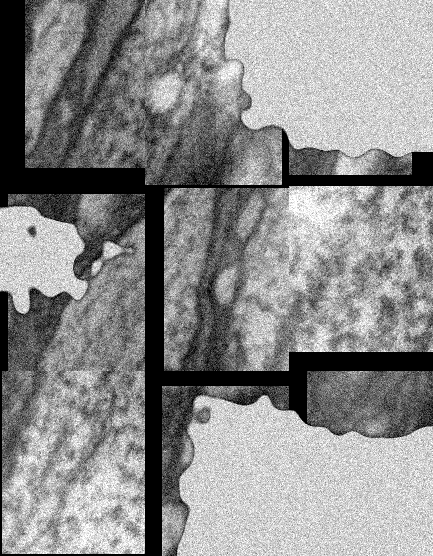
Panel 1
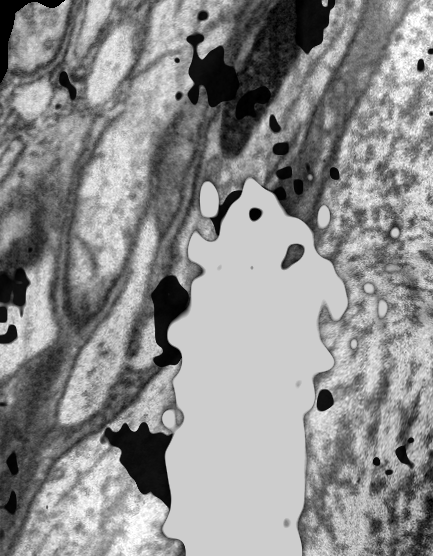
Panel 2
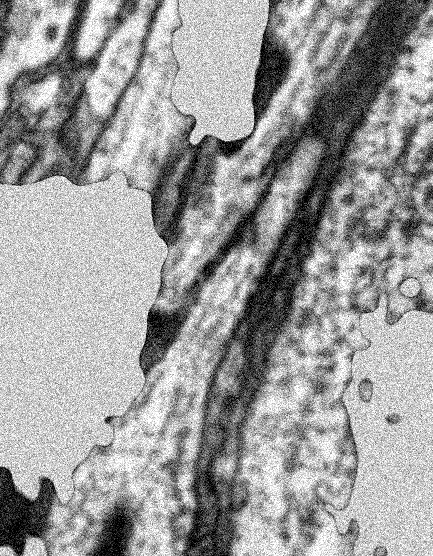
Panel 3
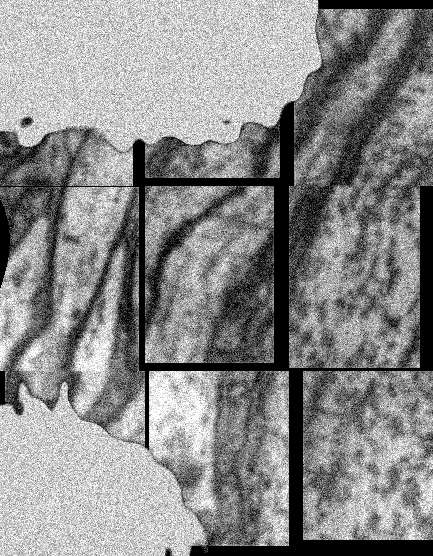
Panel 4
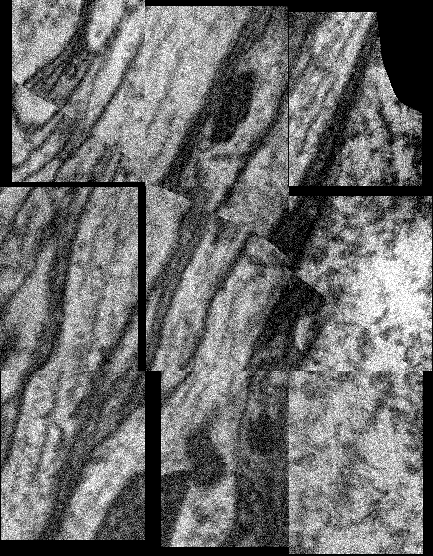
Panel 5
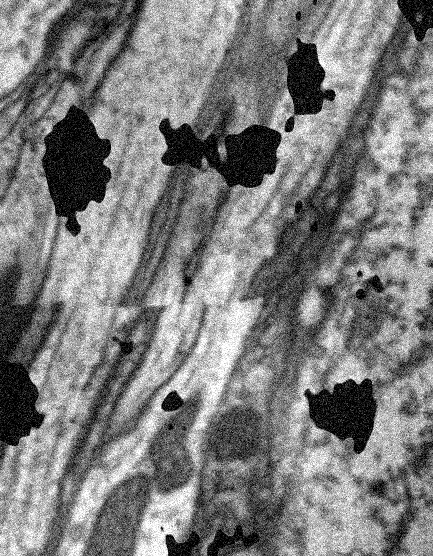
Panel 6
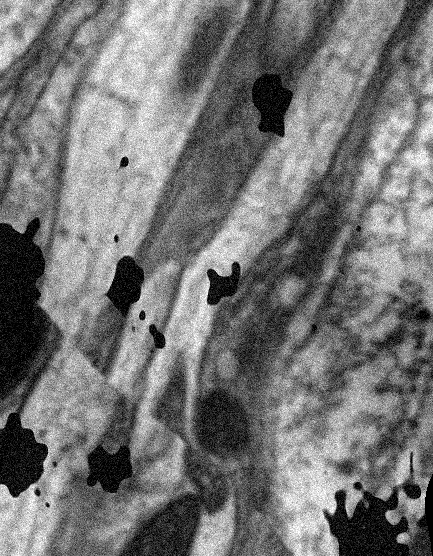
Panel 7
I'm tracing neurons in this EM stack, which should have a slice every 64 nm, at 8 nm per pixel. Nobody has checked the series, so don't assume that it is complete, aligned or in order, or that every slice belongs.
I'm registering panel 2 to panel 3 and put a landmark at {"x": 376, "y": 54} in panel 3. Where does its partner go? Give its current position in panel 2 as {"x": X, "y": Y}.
{"x": 375, "y": 40}

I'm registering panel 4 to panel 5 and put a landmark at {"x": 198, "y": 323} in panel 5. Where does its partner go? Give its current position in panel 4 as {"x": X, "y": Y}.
{"x": 151, "y": 282}

